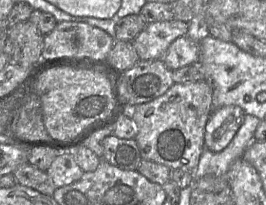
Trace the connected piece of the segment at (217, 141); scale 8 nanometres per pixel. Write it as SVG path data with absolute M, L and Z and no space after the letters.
M236 105L214 109L206 123L204 144L212 152L222 151L245 120L246 113Z

